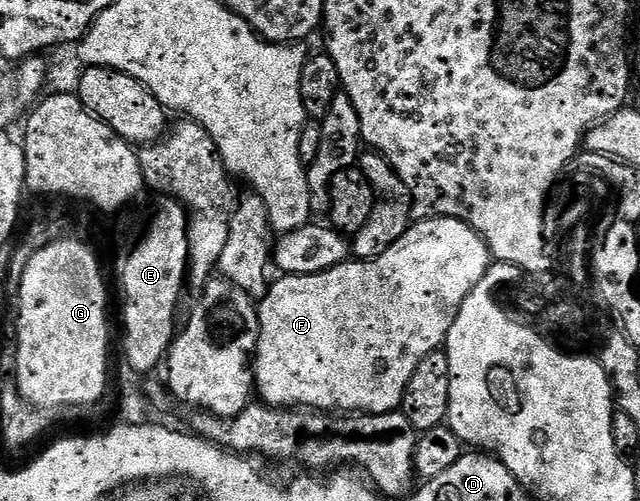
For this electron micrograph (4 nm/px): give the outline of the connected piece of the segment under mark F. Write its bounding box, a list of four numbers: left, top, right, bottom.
[254,217,492,415]

